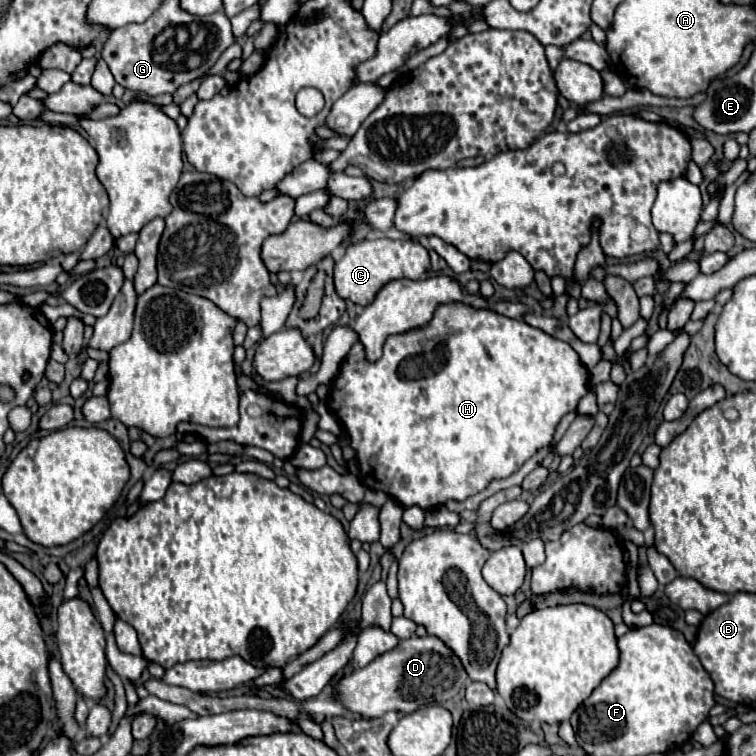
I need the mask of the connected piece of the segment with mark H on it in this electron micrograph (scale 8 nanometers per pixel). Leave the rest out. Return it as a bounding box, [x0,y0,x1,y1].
[327,304,589,510]

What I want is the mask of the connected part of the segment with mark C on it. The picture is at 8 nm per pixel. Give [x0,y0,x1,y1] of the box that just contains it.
[335,240,429,306]

